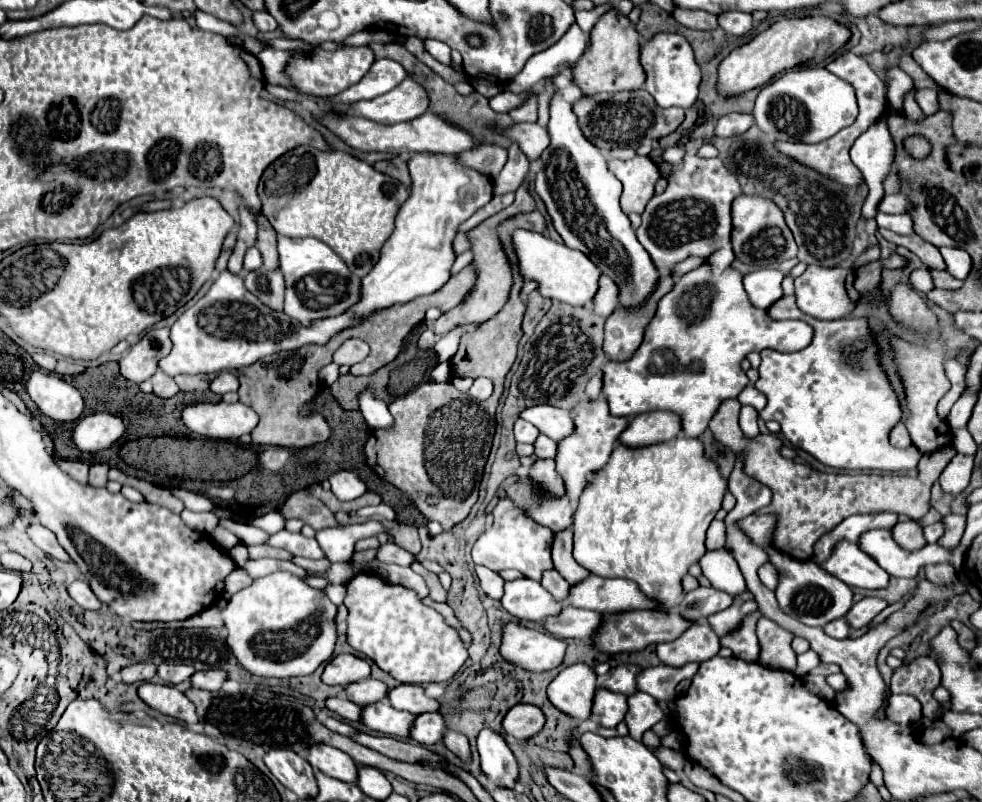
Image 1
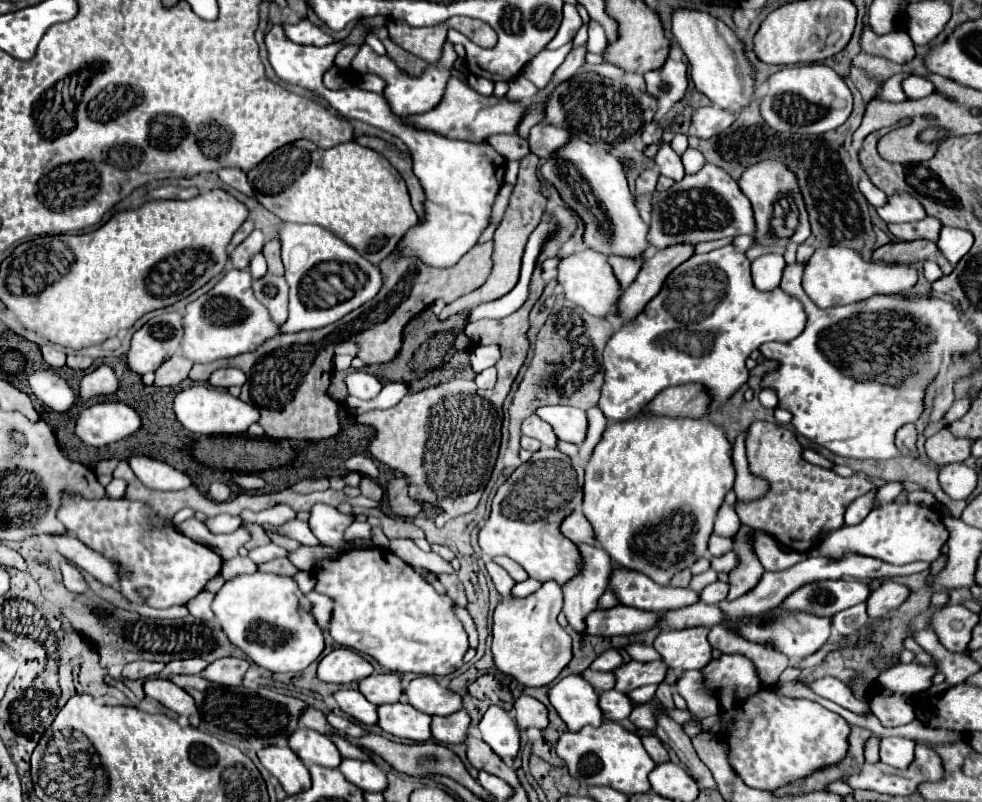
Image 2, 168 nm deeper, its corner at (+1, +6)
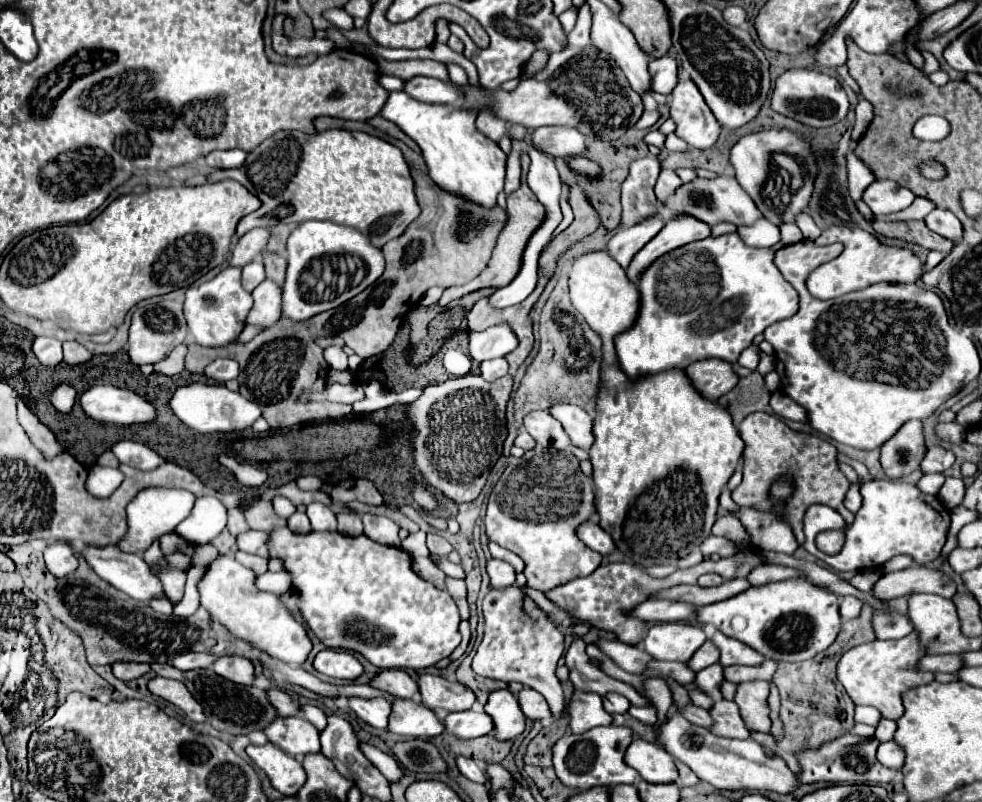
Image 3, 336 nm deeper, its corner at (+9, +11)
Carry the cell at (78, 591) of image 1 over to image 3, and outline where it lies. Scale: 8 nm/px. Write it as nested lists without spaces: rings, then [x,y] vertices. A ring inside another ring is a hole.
[[[56,541],[48,545],[44,551],[44,561],[48,571],[56,577],[66,577],[78,567],[78,555],[72,551],[68,541]]]

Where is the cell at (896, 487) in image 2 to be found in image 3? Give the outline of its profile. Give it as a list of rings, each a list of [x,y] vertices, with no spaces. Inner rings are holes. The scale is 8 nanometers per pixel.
[[[908,421],[900,431],[882,445],[880,463],[890,479],[910,475],[920,467],[920,461],[926,455],[924,433],[920,421]]]

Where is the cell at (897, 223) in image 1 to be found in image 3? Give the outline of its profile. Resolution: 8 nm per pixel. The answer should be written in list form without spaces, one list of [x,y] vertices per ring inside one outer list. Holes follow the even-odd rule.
[[[878,179],[864,191],[862,199],[876,217],[882,217],[906,209],[908,205],[912,205],[916,195],[910,189],[900,187],[890,179],[882,179],[882,181]]]

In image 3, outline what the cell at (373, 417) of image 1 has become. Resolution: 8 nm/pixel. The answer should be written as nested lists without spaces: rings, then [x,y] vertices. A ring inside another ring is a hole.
[[[340,345],[324,347],[324,359],[330,365],[330,369],[338,369],[338,371],[348,369],[348,355],[344,353],[344,347],[340,347]]]

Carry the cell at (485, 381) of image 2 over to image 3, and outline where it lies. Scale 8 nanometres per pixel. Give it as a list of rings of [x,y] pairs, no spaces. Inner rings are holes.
[[[490,359],[480,363],[480,371],[486,381],[496,381],[498,377],[504,377],[506,373],[510,373],[510,367],[506,359]]]

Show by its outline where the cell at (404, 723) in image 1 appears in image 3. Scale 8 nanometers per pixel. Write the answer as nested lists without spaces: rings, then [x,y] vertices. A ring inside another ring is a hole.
[[[398,699],[392,705],[388,731],[396,735],[406,735],[406,737],[432,739],[444,733],[444,725],[442,721],[438,721],[438,715],[432,709],[418,705],[414,701]]]

